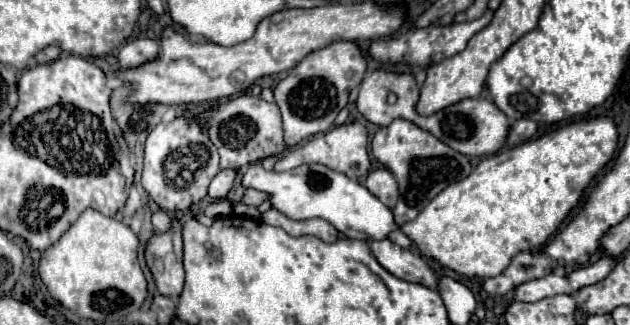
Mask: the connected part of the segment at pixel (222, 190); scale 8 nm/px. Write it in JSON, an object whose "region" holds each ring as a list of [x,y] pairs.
{"region":[[[221,170],[209,184],[209,196],[213,200],[225,198],[233,186],[233,180],[235,180],[235,170]]]}

